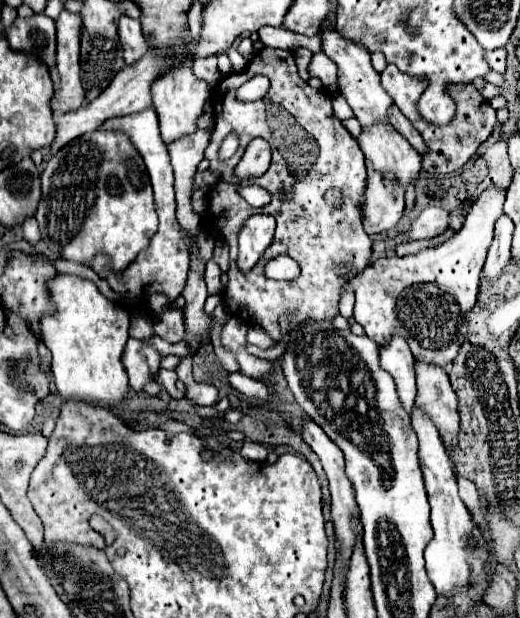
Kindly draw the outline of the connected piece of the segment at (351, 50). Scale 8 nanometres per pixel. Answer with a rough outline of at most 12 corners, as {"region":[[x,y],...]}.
{"region":[[322,31],[340,95],[362,129],[388,125],[392,97],[362,45]]}

